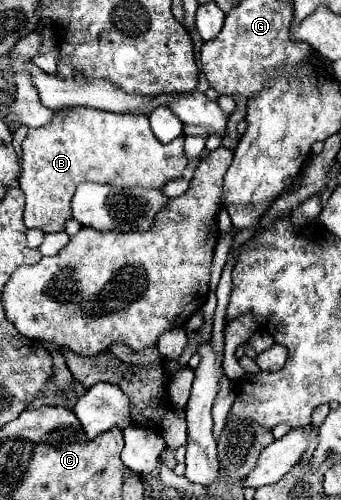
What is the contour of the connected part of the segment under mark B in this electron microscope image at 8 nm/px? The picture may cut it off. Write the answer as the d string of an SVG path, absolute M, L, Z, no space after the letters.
M60 109L56 111L54 119L40 127L28 129L26 139L22 143L22 173L20 173L20 189L26 195L26 209L24 209L24 223L28 229L40 229L44 233L60 233L68 219L72 219L70 199L74 189L84 183L102 183L114 187L128 187L140 185L144 189L160 189L162 177L182 177L182 171L188 163L182 147L182 139L174 143L162 145L150 131L150 123L146 115L116 115L106 111L92 111L92 109Z

